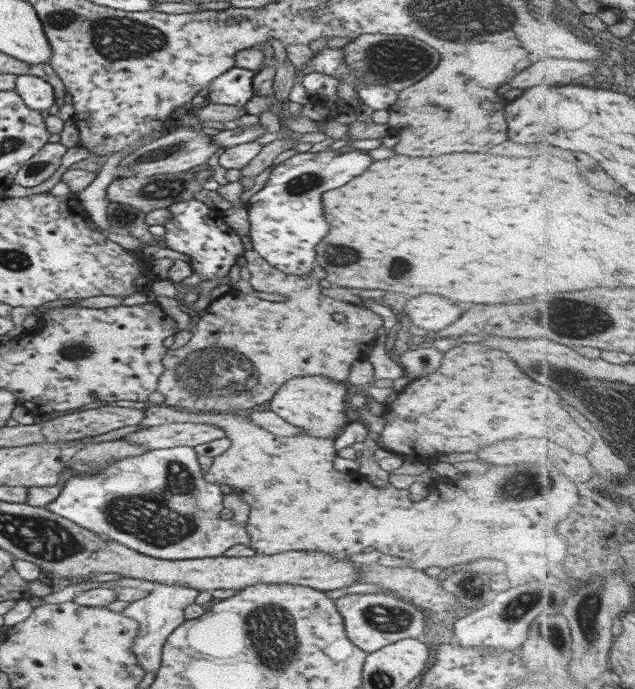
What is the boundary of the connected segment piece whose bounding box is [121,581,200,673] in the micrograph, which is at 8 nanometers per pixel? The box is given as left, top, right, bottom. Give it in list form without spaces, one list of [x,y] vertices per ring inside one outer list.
[[[153,581],[153,584],[155,586],[153,586],[153,590],[151,590],[149,595],[134,602],[129,602],[129,605],[121,611],[121,615],[137,621],[137,636],[133,638],[131,651],[133,651],[133,655],[135,655],[135,659],[141,665],[144,673],[149,671],[155,673],[159,668],[165,639],[173,629],[177,628],[184,621],[183,609],[185,609],[185,605],[193,603],[195,596],[200,592],[200,590],[189,587],[167,585],[155,581]]]

